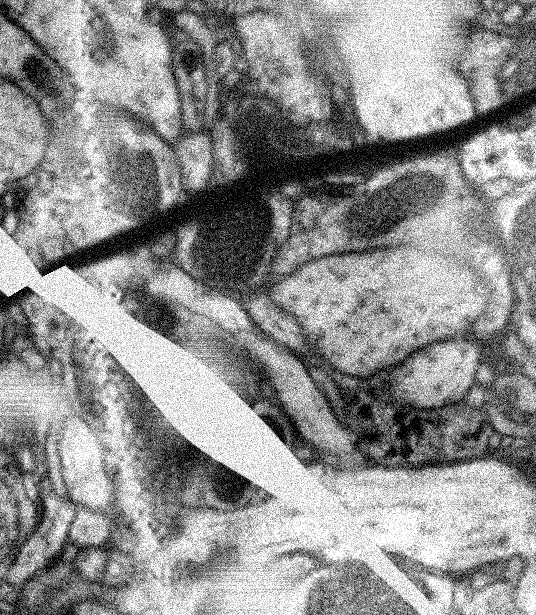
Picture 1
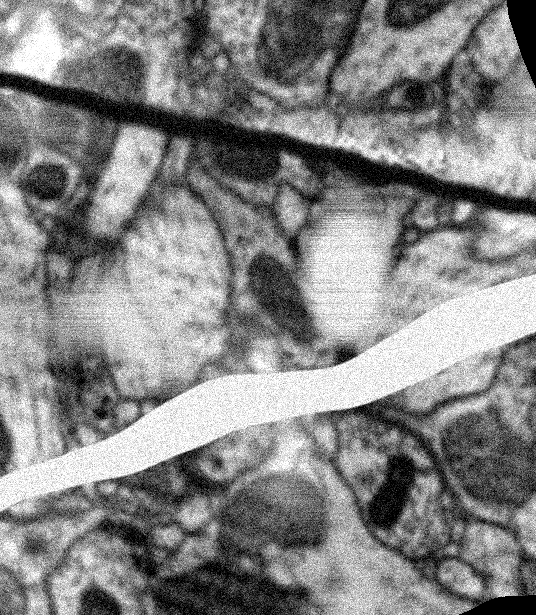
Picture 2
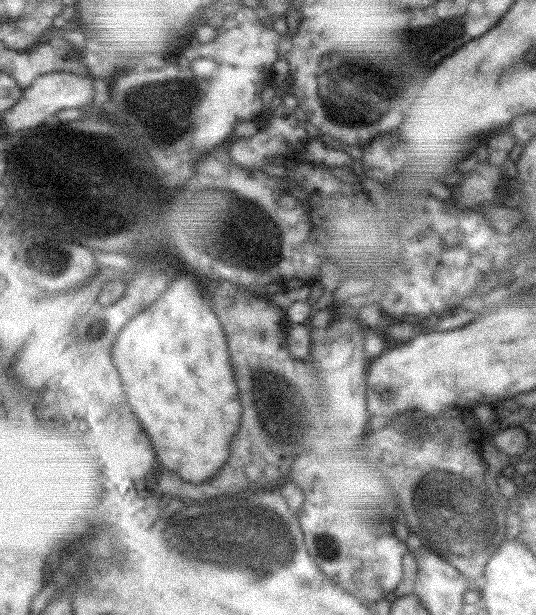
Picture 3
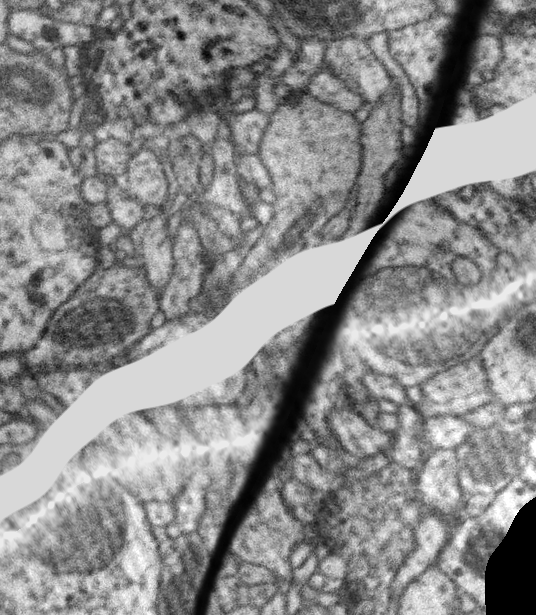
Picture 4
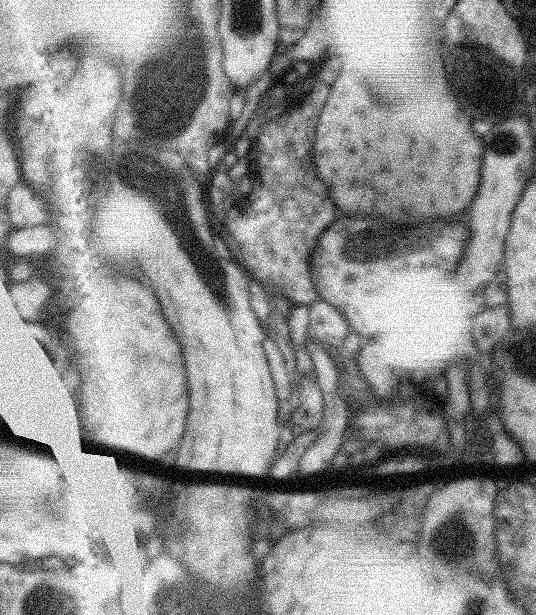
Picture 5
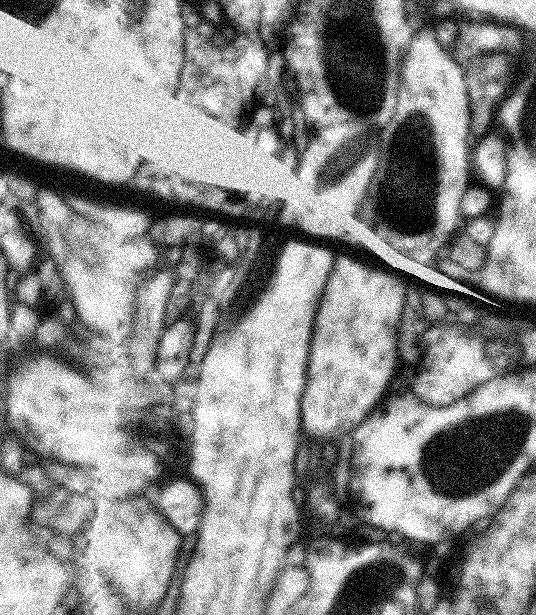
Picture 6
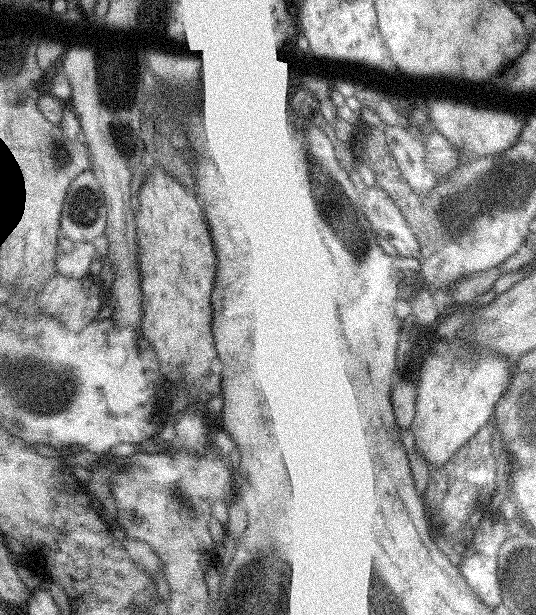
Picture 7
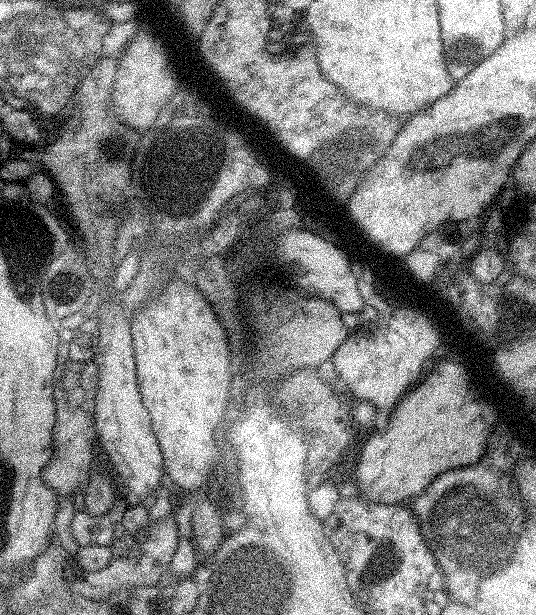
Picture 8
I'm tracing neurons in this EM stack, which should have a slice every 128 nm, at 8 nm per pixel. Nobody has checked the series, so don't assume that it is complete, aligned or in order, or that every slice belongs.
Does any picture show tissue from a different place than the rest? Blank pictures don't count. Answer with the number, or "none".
4

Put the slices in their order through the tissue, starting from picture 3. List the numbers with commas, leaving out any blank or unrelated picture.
3, 1, 2, 8, 7, 6, 5

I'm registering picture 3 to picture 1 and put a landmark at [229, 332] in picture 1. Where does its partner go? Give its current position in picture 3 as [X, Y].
[140, 215]

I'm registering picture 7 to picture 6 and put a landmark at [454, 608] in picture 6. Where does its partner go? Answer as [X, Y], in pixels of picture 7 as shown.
[66, 518]

